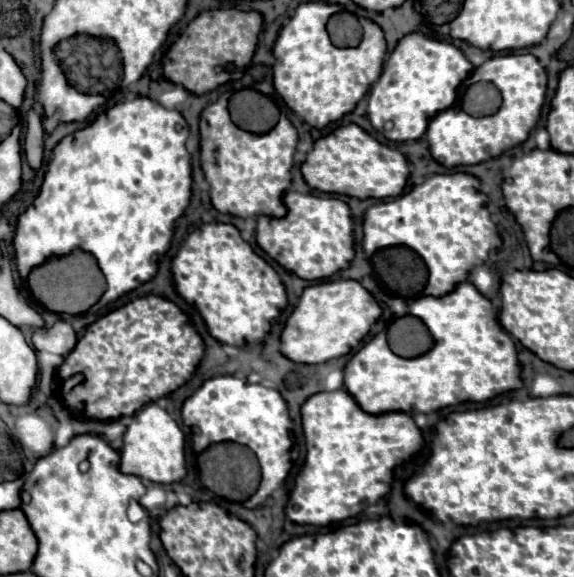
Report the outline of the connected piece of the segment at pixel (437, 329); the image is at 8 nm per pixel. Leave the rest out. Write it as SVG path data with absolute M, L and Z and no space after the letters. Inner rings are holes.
M471 282L459 284L447 296L439 296L439 298L421 296L419 300L411 302L407 314L413 314L413 316L397 318L389 326L387 337L384 332L383 336L374 336L369 344L365 344L345 366L345 390L357 400L357 404L365 412L369 414L383 414L383 412L407 412L407 414L425 412L429 414L429 412L435 412L447 406L463 404L463 402L487 402L495 398L497 394L523 388L517 346L513 338L499 324L491 300L485 298Z

